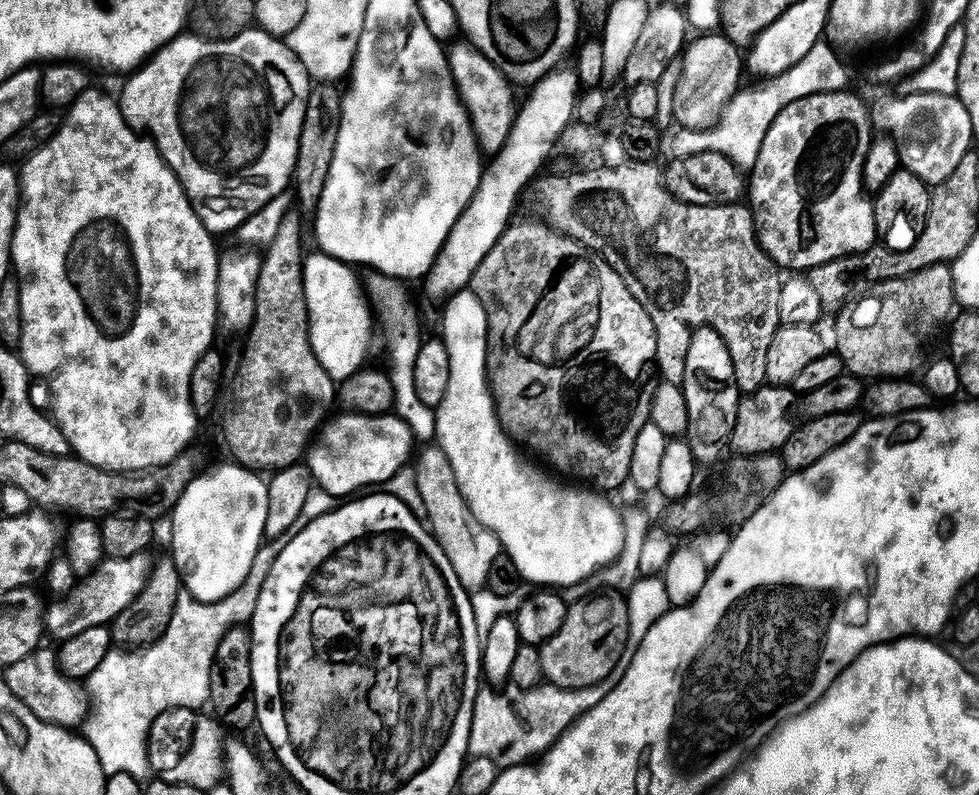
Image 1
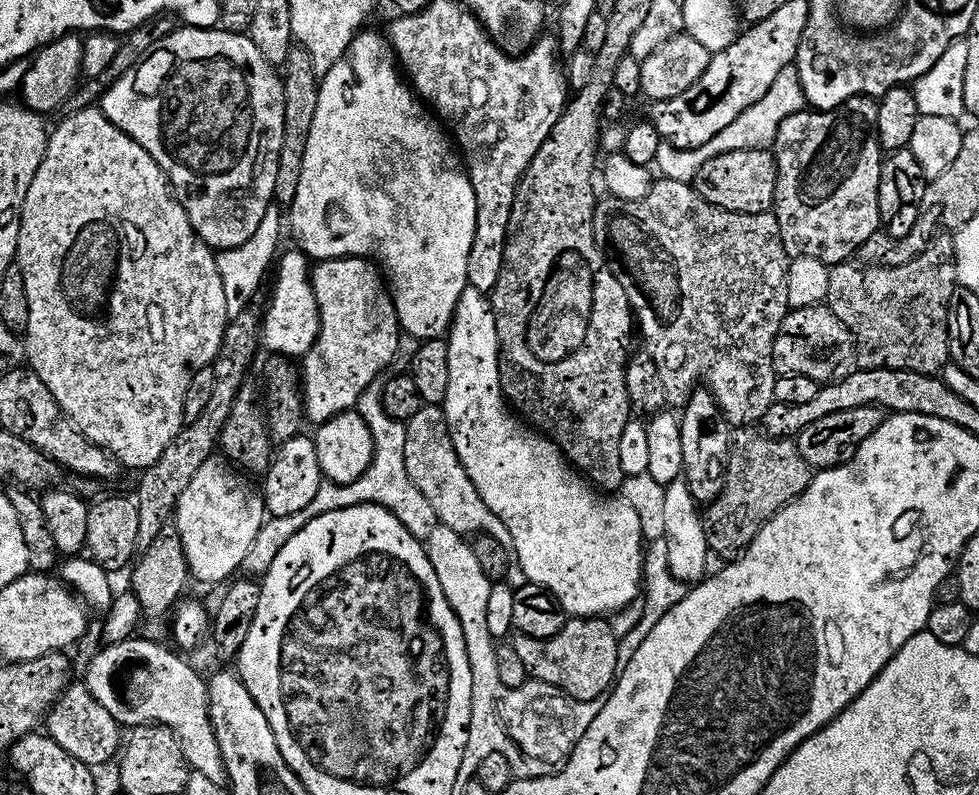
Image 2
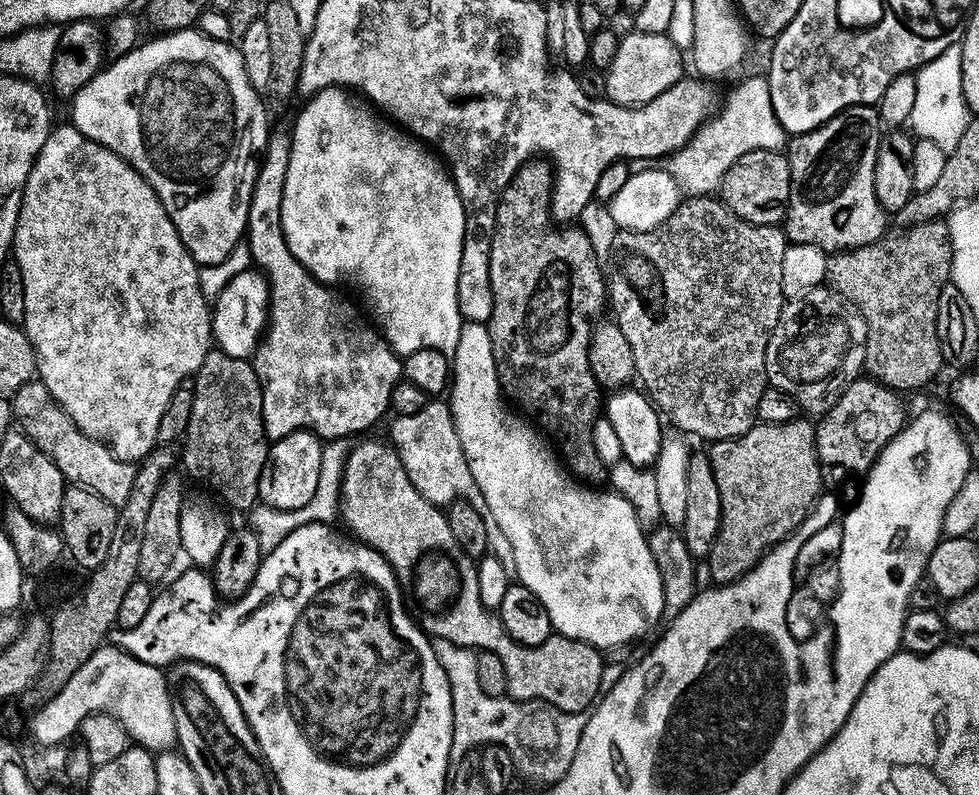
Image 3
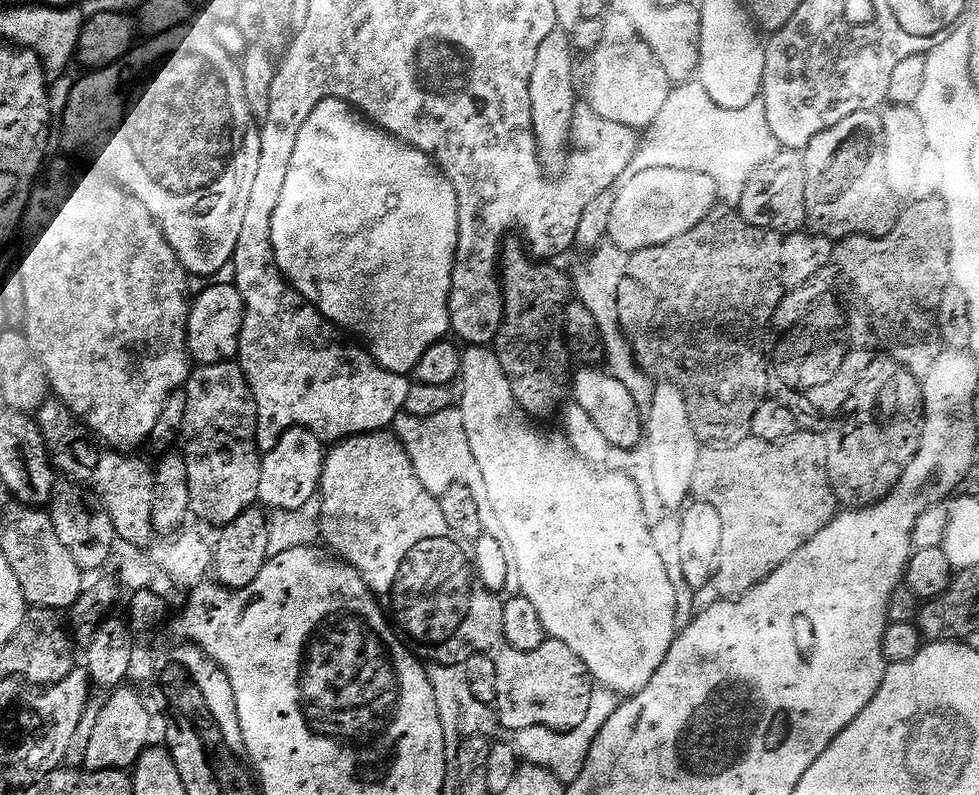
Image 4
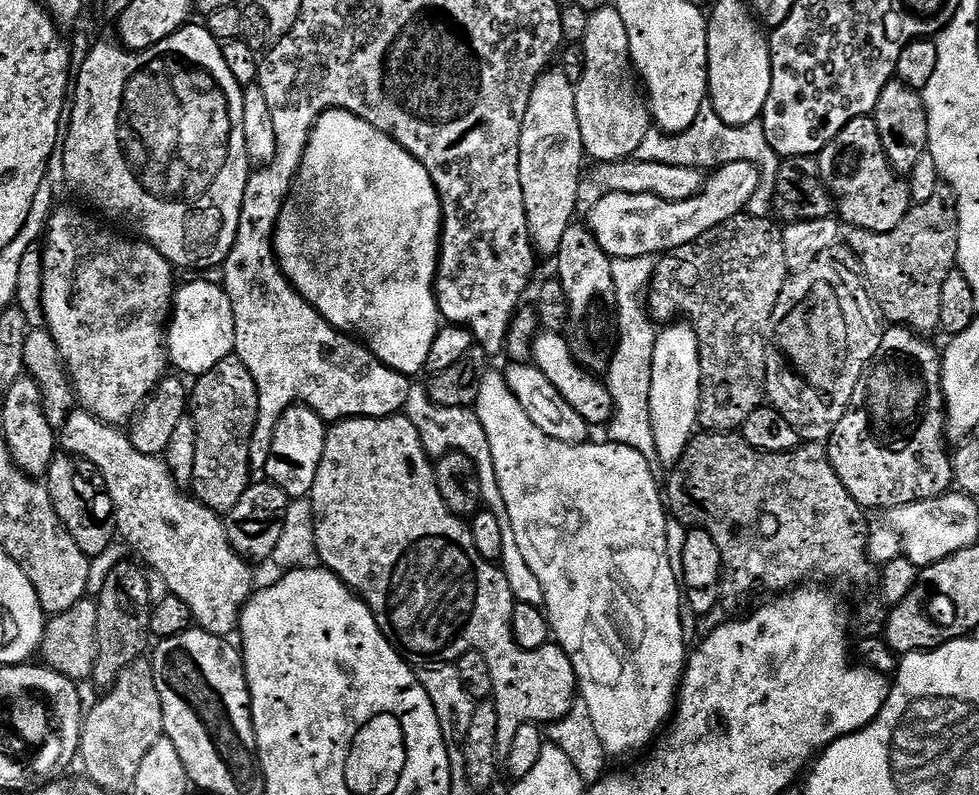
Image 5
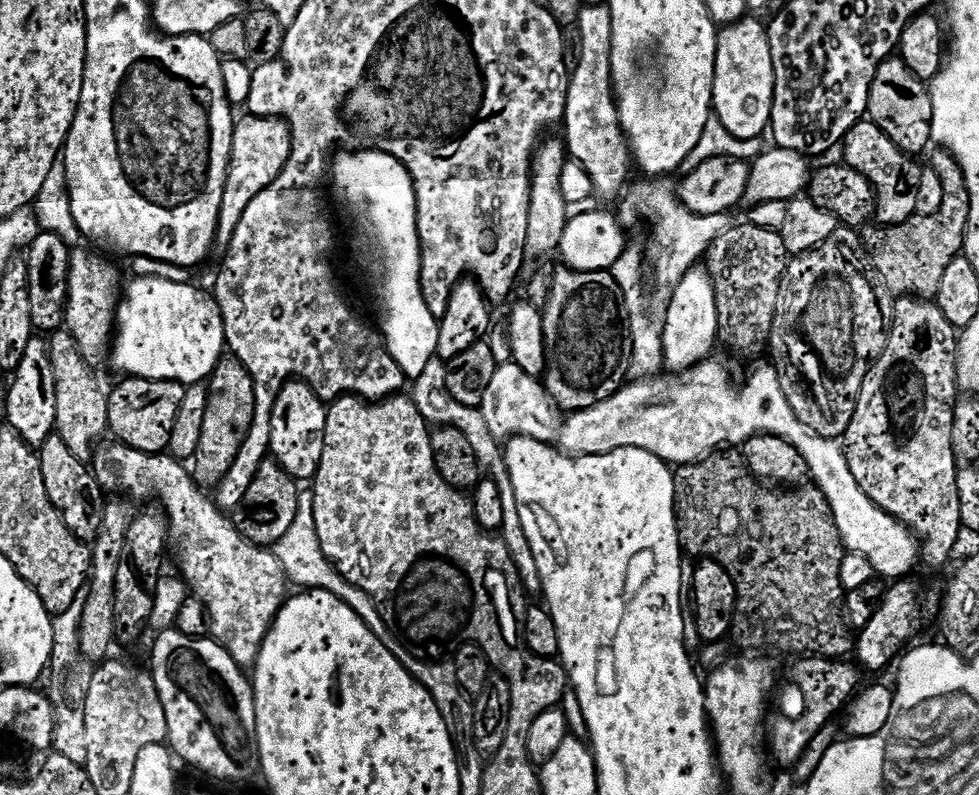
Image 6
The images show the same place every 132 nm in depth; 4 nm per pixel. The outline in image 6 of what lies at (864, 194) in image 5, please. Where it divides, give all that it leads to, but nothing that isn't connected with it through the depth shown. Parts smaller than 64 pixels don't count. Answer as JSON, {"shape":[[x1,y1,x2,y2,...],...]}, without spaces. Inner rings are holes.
{"shape":[[868,118,860,119,842,141,843,163,864,175,875,192,875,219,884,226,905,224,917,215,918,190,921,189,924,168,894,144,887,135]]}

